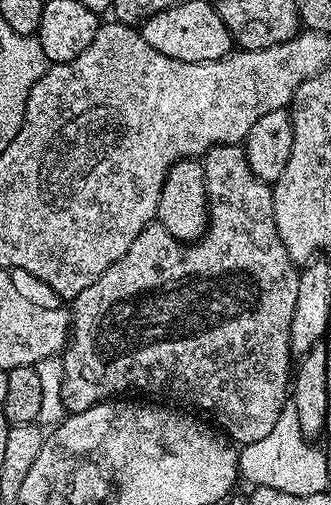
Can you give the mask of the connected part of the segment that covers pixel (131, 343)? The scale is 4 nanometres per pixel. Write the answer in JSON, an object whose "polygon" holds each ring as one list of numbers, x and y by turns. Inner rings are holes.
{"polygon":[[220,144,209,149,203,157,205,165,205,189,209,199,209,226,205,235,196,242,177,240,159,223,151,223,142,230,139,238,131,242,127,254,119,258,103,275,98,278,83,294,72,297,71,300,71,335,63,353,63,406,66,413,72,414,91,410,91,406,101,404,105,400,120,397,122,394,145,394,141,392,158,392,158,397,172,402,177,406,184,406,189,410,202,408,210,412,219,425,221,432,244,446,251,442,259,442,275,427,287,397,291,392,291,320,295,313,295,298,299,295,299,268,287,254,283,242,275,226,275,210,273,209,273,190,264,184,251,170,245,157,245,150,241,144]]}

